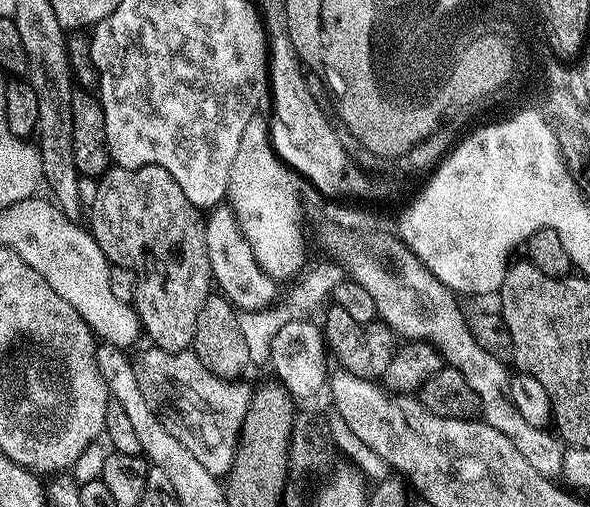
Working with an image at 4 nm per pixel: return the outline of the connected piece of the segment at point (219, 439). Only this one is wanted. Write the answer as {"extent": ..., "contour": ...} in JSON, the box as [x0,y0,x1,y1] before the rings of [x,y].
{"extent":[133,348,252,476],"contour":[[[147,348],[139,359],[134,359],[133,365],[141,395],[157,420],[190,450],[206,471],[216,476],[230,475],[252,387],[247,387],[243,380],[218,378],[201,364],[194,349],[165,352]]]}

